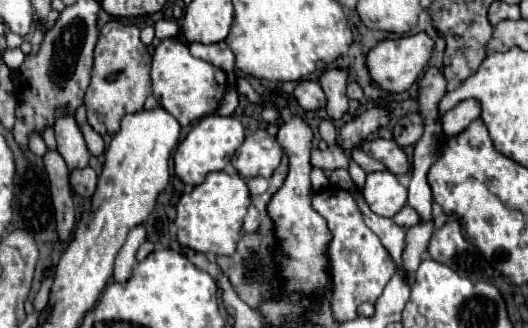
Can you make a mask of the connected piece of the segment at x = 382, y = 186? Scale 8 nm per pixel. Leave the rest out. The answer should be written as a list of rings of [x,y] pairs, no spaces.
[[[388,170],[368,174],[362,194],[364,194],[370,210],[376,212],[378,216],[386,216],[386,218],[392,218],[396,214],[396,210],[400,210],[406,204],[406,198],[408,198],[406,188]]]

